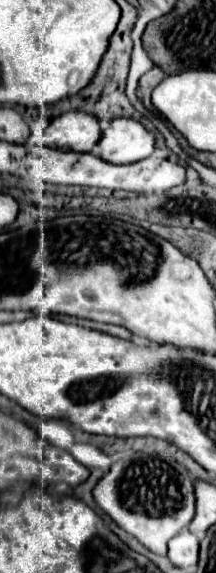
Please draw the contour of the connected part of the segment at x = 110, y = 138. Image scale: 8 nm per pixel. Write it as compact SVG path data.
M122 117L114 119L112 127L102 133L98 153L110 163L128 165L152 155L154 141L154 135L140 121Z

